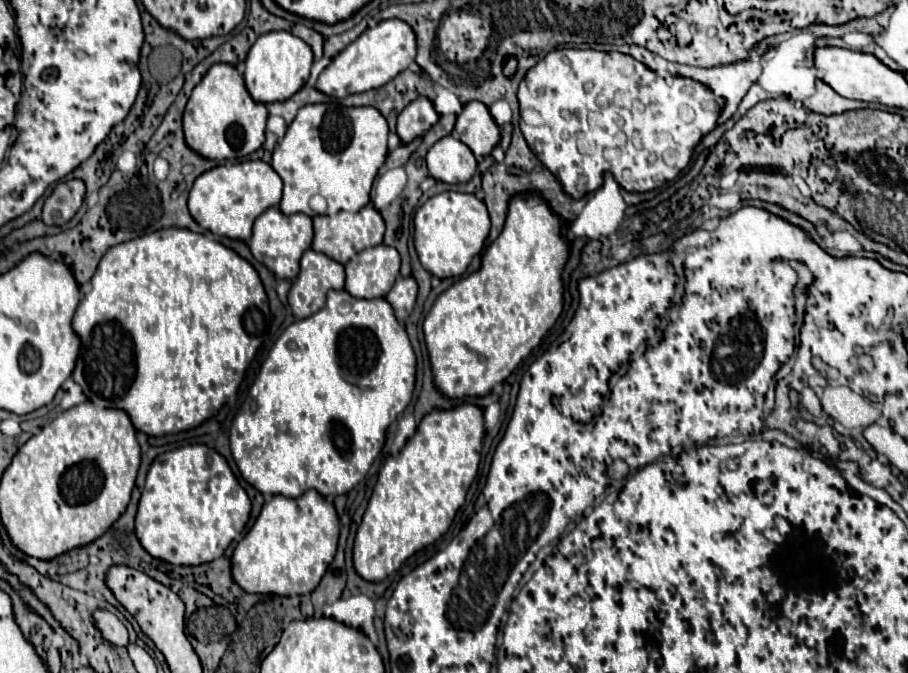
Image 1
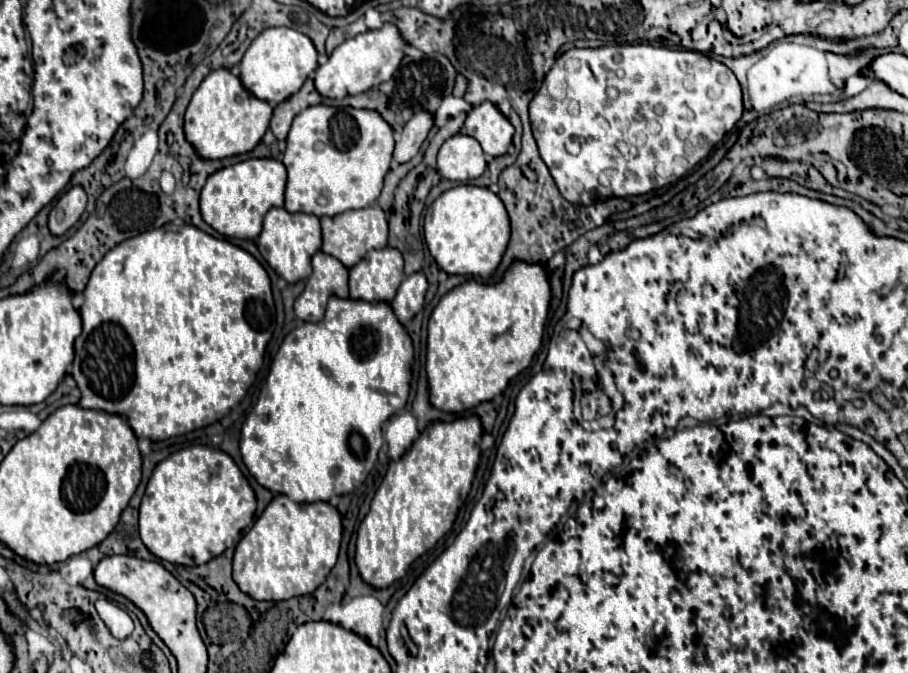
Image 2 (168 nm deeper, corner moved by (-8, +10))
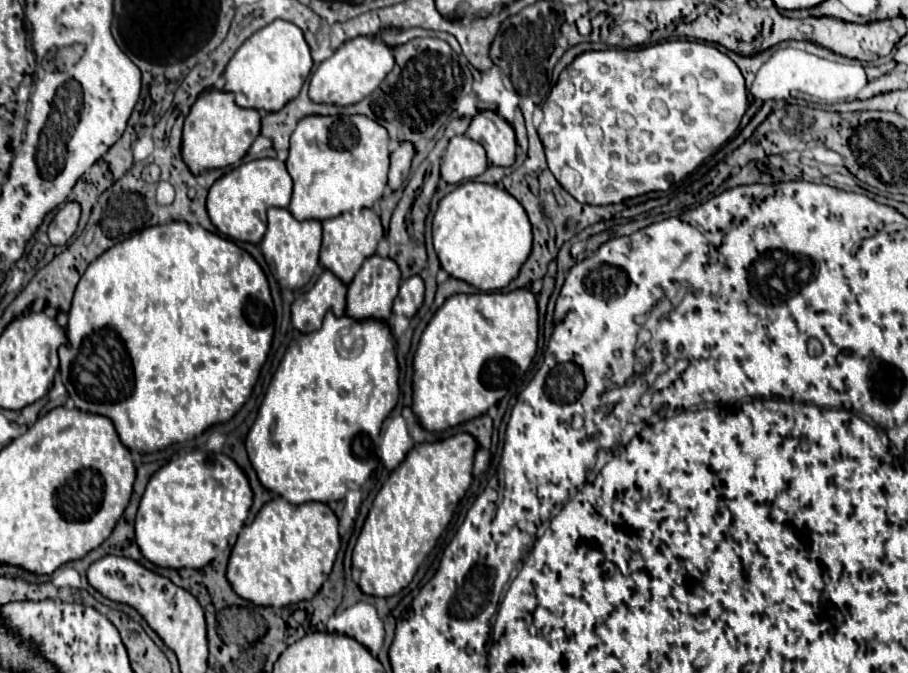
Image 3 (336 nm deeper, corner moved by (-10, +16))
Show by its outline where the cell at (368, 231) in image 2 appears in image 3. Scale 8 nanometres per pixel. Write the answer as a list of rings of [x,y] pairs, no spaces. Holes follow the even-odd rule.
[[[364,208],[354,214],[340,214],[338,218],[330,218],[322,222],[324,228],[324,240],[322,240],[322,250],[320,250],[320,268],[330,268],[342,284],[350,284],[354,274],[360,270],[362,262],[370,256],[376,254],[376,246],[384,236],[380,218],[370,210]]]

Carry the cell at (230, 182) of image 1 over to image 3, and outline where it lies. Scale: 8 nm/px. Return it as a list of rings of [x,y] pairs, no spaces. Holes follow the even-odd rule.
[[[262,158],[246,162],[226,176],[214,182],[208,192],[208,214],[212,224],[224,234],[238,242],[258,244],[266,232],[266,210],[272,206],[286,208],[292,198],[292,178],[286,164],[278,158]]]

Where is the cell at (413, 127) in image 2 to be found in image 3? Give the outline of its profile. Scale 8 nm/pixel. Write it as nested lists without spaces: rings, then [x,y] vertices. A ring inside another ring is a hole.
[[[404,142],[390,154],[390,172],[388,172],[388,186],[392,190],[398,190],[410,172],[410,162],[414,156],[414,146],[410,142]]]

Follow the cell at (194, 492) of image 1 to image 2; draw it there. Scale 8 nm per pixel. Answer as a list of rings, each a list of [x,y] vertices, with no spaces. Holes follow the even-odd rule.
[[[196,444],[170,454],[154,468],[140,504],[138,528],[142,542],[158,558],[182,566],[198,566],[222,554],[226,548],[234,546],[240,540],[242,532],[252,526],[254,512],[256,512],[254,490],[250,488],[248,480],[244,478],[236,462],[224,450]]]

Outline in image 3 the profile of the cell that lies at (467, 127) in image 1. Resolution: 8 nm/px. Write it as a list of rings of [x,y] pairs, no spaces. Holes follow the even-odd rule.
[[[478,112],[466,132],[472,140],[482,144],[490,164],[512,166],[516,160],[516,136],[512,126],[496,112]]]

